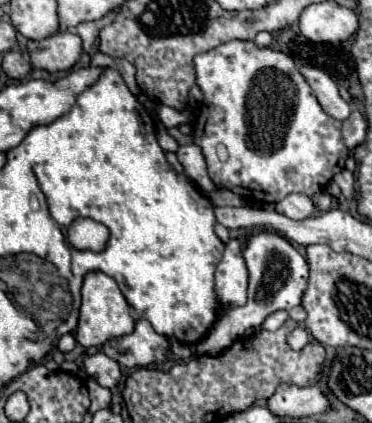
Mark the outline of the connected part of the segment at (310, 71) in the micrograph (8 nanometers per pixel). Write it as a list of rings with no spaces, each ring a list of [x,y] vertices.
[[[304,67],[300,71],[306,79],[306,83],[312,87],[312,93],[316,93],[316,99],[318,103],[322,105],[322,109],[332,115],[334,119],[338,121],[344,121],[348,119],[350,115],[350,105],[340,97],[338,93],[338,85],[330,79],[328,73],[324,73],[322,69],[316,69],[316,67]]]

